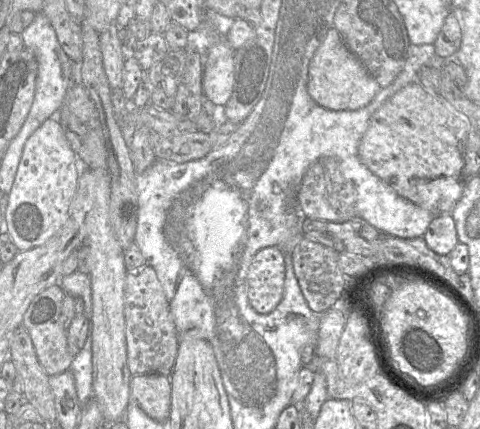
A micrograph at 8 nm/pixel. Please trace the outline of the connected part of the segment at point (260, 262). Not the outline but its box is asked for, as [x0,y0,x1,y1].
[247,246,285,314]

